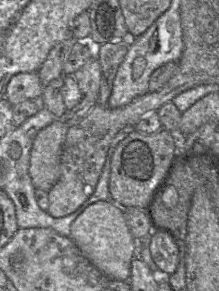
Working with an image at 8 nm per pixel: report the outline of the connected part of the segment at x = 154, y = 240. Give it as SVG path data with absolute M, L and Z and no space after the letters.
M155 229L148 238L148 245L152 260L158 269L167 275L172 275L178 266L177 241L169 232Z

